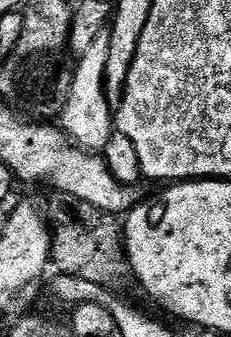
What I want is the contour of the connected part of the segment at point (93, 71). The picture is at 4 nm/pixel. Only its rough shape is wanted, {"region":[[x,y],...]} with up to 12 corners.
{"region":[[110,36],[80,55],[60,126],[98,153],[116,130],[106,100]]}

